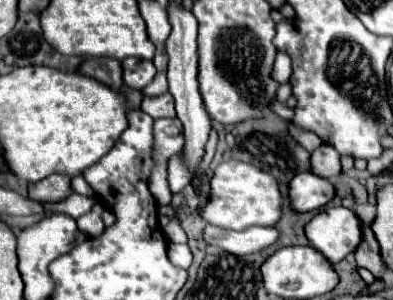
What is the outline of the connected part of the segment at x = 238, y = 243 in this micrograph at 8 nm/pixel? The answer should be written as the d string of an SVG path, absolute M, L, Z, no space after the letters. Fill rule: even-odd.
M207 226L205 232L205 242L209 246L221 248L229 254L237 254L237 256L245 256L245 254L253 254L259 252L263 248L267 248L269 244L273 244L277 240L277 230L275 228L249 228L249 230L225 230L225 228L215 228L215 226Z

